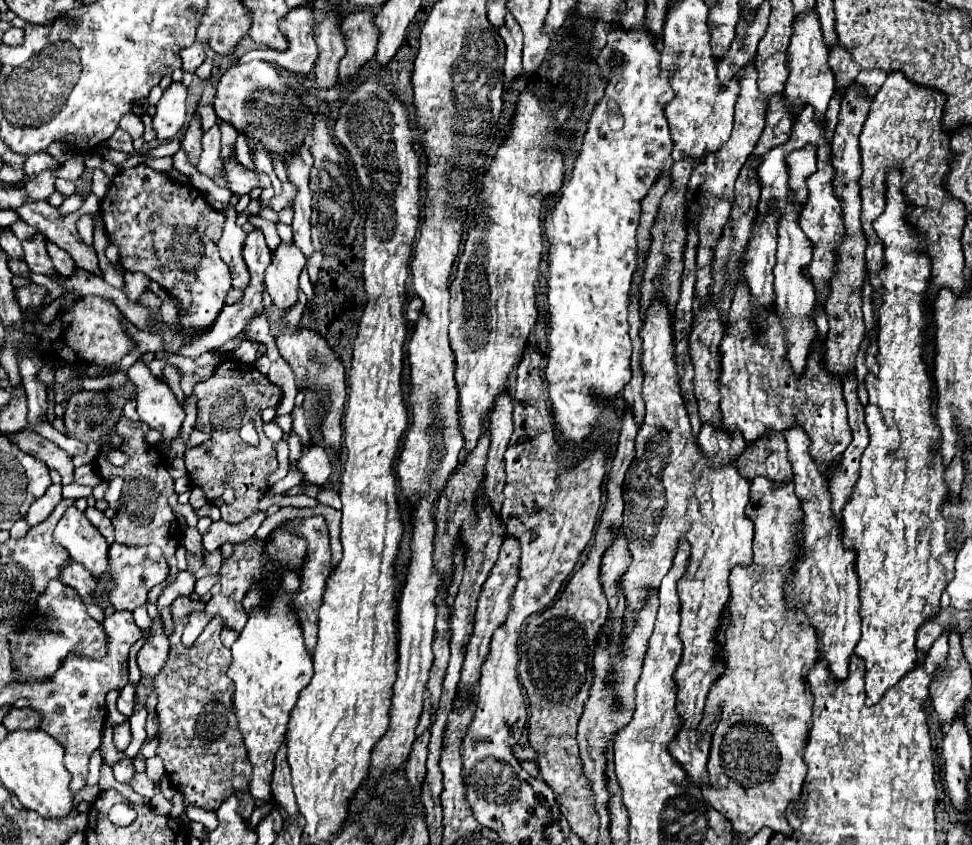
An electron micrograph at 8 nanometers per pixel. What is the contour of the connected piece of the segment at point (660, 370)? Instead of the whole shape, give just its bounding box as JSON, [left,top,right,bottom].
[621,276,753,786]

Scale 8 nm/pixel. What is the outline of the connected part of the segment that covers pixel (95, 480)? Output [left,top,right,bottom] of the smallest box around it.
[75,464,101,486]

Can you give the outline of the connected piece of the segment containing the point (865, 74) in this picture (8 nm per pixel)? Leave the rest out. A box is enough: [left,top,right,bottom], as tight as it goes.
[857,70,889,96]

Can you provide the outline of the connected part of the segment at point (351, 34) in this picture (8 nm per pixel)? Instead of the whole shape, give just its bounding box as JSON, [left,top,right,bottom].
[339,10,379,82]

